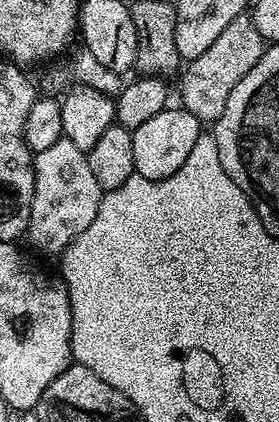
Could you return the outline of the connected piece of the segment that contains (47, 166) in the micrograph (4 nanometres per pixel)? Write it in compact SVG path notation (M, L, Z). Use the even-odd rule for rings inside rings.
M63 139L52 143L48 151L40 151L34 158L34 194L28 228L31 243L42 253L60 255L96 219L103 192L92 176L86 154L71 141Z

